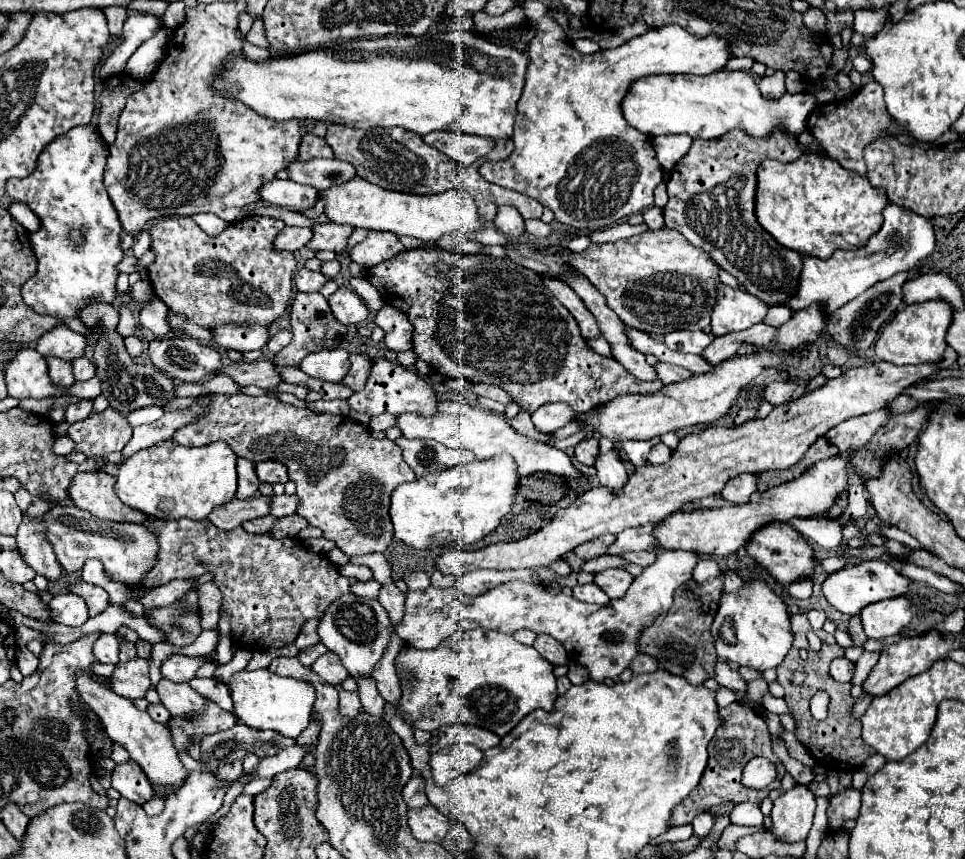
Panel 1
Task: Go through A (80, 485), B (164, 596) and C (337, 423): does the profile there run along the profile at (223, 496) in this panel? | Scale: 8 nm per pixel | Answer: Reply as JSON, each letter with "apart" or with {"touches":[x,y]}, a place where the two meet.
{"A":{"touches":[124,503]},"B":"apart","C":{"touches":[207,444]}}

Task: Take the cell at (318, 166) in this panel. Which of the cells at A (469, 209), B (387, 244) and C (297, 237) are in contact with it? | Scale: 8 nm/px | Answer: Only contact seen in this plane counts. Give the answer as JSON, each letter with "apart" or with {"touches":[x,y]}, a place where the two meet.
{"A":{"touches":[337,184]},"B":"apart","C":"apart"}

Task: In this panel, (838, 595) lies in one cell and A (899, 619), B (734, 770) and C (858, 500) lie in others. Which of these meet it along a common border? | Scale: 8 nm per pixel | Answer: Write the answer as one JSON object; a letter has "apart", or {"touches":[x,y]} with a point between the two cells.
{"A":{"touches":[882,601]},"B":"apart","C":"apart"}

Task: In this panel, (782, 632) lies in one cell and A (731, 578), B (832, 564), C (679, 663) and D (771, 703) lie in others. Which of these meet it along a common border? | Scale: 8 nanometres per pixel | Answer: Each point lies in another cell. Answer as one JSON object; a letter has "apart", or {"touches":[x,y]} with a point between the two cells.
{"A":{"touches":[735,590]},"B":"apart","C":{"touches":[711,629]},"D":"apart"}

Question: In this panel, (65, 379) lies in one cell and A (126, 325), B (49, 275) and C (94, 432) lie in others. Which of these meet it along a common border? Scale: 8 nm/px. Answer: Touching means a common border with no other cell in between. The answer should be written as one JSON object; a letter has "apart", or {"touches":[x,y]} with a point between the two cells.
{"A":"apart","B":"apart","C":"apart"}

